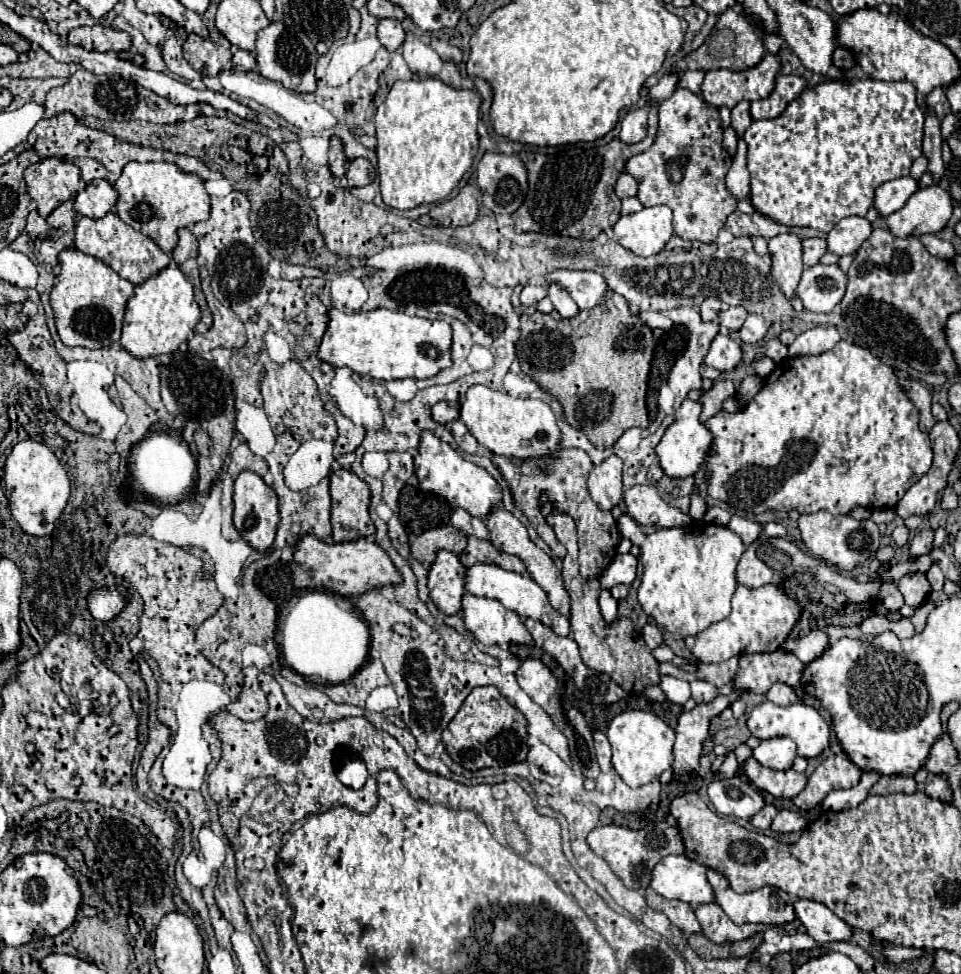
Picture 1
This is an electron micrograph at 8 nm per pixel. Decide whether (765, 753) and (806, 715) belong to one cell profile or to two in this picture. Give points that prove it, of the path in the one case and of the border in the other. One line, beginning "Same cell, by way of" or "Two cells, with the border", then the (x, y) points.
Two cells, with the border (761, 741), (780, 736), (789, 736), (797, 744), (797, 756)

